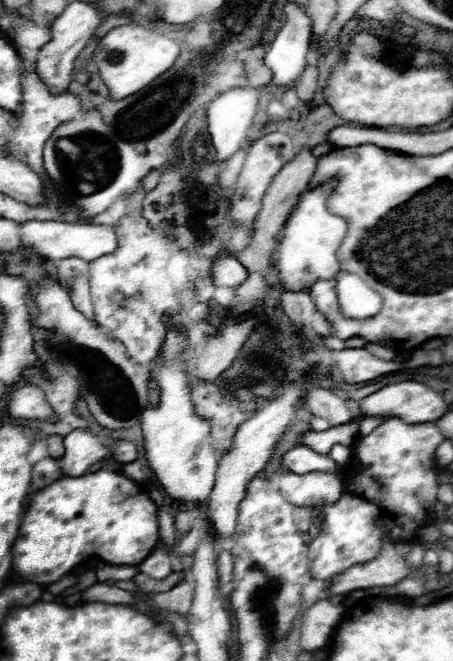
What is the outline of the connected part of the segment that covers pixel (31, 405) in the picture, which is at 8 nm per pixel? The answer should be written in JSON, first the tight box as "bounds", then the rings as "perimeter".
{"bounds":[6,384,58,422],"perimeter":[[[16,384],[6,398],[6,414],[10,420],[40,420],[56,422],[58,414],[48,404],[46,394],[36,384]]]}

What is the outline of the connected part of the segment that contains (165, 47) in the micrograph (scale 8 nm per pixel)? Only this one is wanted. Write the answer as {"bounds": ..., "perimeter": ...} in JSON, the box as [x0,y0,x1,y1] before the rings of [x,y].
{"bounds":[94,22,180,100],"perimeter":[[[130,22],[130,24],[110,30],[100,40],[100,44],[94,52],[94,62],[100,70],[100,78],[104,80],[106,88],[108,88],[108,96],[112,100],[122,100],[122,98],[146,88],[154,78],[164,74],[174,64],[178,54],[180,54],[180,46],[172,38],[158,34],[146,26]]]}

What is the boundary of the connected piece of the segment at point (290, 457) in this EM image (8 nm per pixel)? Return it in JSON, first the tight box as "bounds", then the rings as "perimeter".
{"bounds":[280,446,338,474],"perimeter":[[[296,446],[282,456],[280,470],[288,470],[294,474],[306,474],[306,472],[314,472],[314,470],[336,472],[338,468],[330,456],[318,454],[318,452],[310,450],[308,446]]]}

